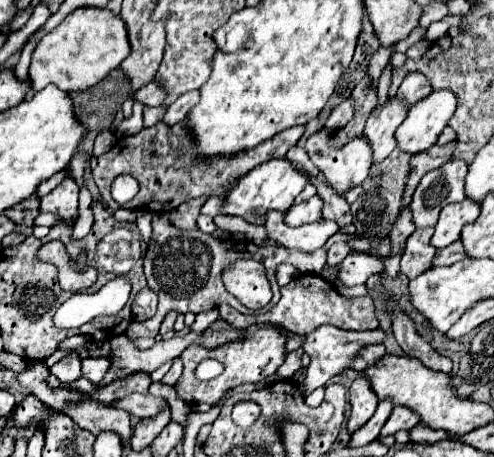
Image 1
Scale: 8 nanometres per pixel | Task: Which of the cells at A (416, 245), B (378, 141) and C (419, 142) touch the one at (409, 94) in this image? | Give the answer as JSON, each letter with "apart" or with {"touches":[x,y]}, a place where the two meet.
{"A":"apart","B":{"touches":[402,100]},"C":{"touches":[420,98]}}

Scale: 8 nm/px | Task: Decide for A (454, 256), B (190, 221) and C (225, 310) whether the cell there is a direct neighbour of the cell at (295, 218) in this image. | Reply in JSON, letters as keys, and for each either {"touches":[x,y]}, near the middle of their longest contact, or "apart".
{"A":"apart","B":"apart","C":"apart"}

